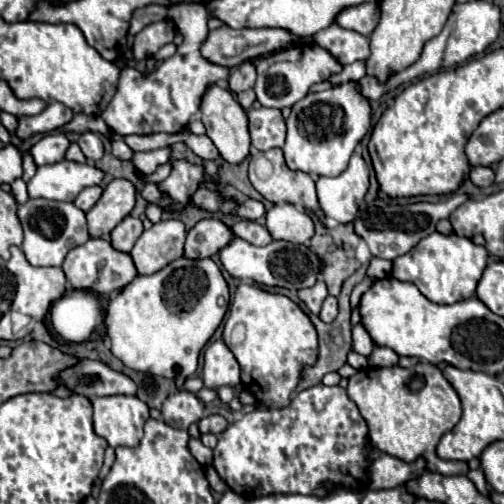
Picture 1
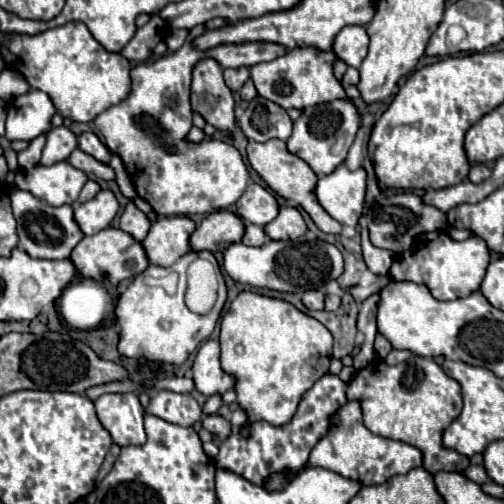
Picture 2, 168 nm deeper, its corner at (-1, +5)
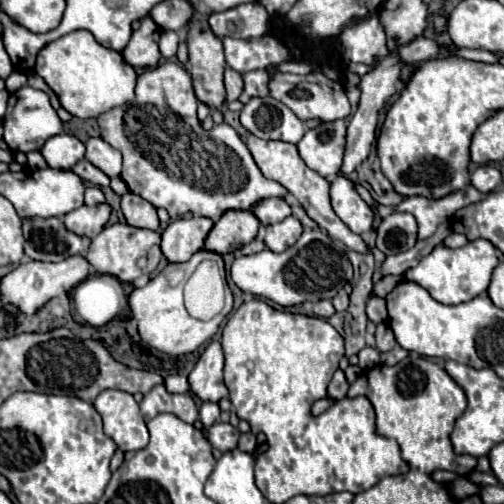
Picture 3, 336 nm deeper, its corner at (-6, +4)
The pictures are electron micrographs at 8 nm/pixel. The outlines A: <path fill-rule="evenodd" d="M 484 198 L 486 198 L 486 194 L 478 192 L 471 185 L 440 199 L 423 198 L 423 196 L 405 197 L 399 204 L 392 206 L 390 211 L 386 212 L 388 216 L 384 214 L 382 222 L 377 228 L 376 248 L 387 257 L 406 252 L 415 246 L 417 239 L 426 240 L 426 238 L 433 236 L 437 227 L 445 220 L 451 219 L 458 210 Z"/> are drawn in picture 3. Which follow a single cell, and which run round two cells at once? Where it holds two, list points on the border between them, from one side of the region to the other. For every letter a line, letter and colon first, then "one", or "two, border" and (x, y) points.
A: two, border (390, 211), (409, 213), (416, 220), (417, 238)

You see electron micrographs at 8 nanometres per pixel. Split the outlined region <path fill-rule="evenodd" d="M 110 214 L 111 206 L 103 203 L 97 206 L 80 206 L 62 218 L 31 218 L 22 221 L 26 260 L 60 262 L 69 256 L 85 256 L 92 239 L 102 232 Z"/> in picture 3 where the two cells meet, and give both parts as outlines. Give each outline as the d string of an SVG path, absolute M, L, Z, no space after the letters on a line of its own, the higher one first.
M107 203L97 206L80 206L77 210L62 217L62 223L69 232L88 236L94 239L102 232L111 214L111 206Z
M31 218L22 221L26 260L60 262L69 256L85 256L92 239L69 232L62 218Z

